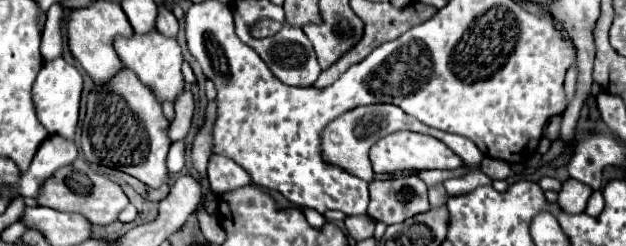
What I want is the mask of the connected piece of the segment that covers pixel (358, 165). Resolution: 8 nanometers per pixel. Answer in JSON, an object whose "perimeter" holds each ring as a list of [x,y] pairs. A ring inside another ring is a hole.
{"perimeter":[[[373,104],[373,106],[357,106],[353,112],[345,112],[343,116],[335,118],[323,132],[323,156],[329,160],[329,164],[337,164],[345,168],[347,172],[370,183],[373,180],[374,171],[369,160],[369,148],[383,136],[397,132],[397,130],[409,130],[411,128],[411,116],[405,114],[395,104]]]}

